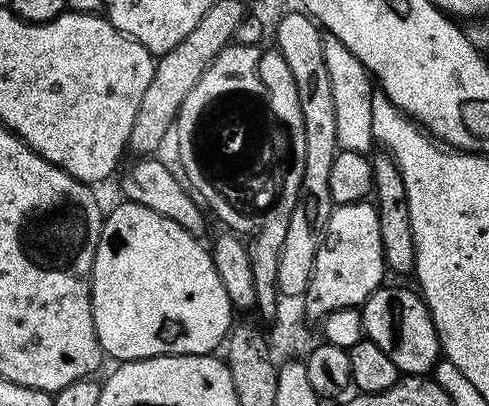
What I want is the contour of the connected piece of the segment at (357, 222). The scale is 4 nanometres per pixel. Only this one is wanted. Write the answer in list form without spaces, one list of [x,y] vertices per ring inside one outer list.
[[[366,199],[335,205],[316,251],[310,286],[304,294],[307,318],[324,319],[335,309],[361,306],[383,284],[382,276],[387,273],[377,208]]]

